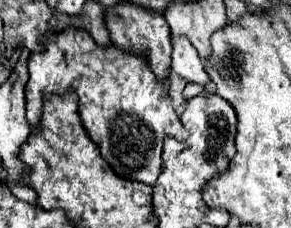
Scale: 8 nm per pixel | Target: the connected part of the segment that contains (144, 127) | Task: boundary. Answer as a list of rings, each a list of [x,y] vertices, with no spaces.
[[[68,28],[48,38],[54,40],[48,40],[44,44],[44,52],[32,54],[28,60],[30,78],[26,82],[26,118],[30,128],[32,130],[40,128],[44,96],[74,90],[80,98],[80,118],[84,122],[84,128],[88,130],[88,136],[102,148],[102,158],[108,160],[108,164],[112,166],[112,170],[118,172],[118,176],[152,186],[162,170],[164,138],[172,136],[178,142],[184,142],[188,138],[188,132],[184,130],[180,118],[176,116],[166,88],[160,86],[152,70],[148,70],[148,62],[140,62],[140,58],[132,58],[132,54],[124,54],[124,50],[116,50],[114,46],[102,48],[92,40],[92,36],[86,30],[78,28]]]

